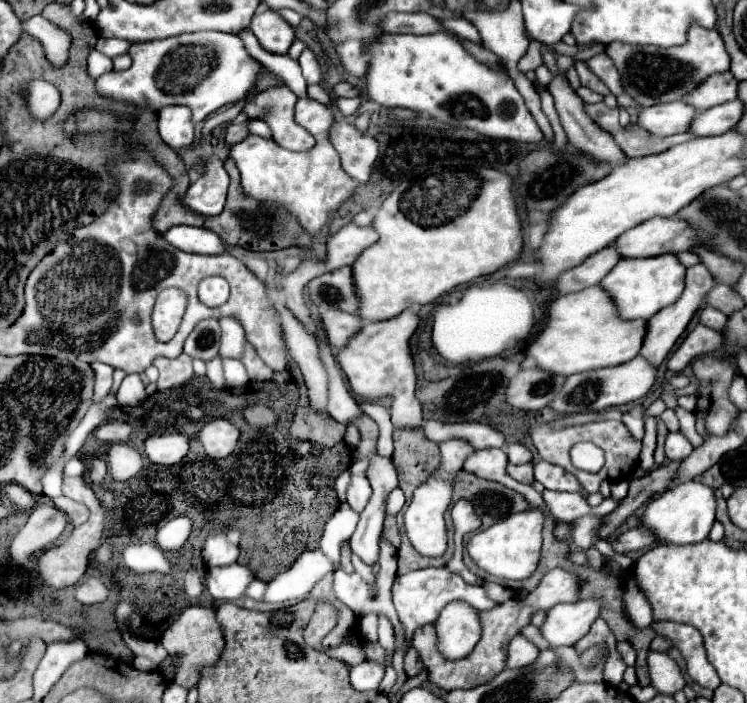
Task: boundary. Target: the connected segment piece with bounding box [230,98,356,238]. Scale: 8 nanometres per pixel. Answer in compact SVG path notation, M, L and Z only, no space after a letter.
M310 98L298 99L295 105L294 117L295 121L308 130L316 140L316 146L304 154L298 154L298 152L290 152L282 148L278 150L277 146L280 146L277 142L270 138L262 138L262 136L246 136L242 142L234 144L230 148L230 158L236 162L236 168L240 170L240 180L242 180L242 192L254 200L260 200L260 202L270 202L270 204L278 204L282 208L286 208L286 212L290 212L290 216L314 238L318 236L318 232L324 228L324 224L328 222L328 214L338 210L348 198L352 198L354 190L356 190L356 184L350 182L348 174L342 170L340 166L340 158L334 150L334 146L330 144L330 138L328 138L328 130L332 128L334 124L334 110L328 108L328 106L322 106Z

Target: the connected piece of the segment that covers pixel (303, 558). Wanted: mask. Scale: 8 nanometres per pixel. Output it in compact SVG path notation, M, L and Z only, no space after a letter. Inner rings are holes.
M306 550L294 560L294 564L286 572L278 574L268 584L262 602L300 602L308 598L314 584L332 570L332 562L320 550Z

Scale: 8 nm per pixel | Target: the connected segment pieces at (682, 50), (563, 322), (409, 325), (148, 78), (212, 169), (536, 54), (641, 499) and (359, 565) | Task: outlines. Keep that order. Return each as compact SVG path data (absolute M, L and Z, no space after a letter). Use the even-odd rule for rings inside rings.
M690 26L686 46L658 48L658 46L626 46L622 42L612 42L610 46L606 46L606 54L616 64L624 82L624 90L640 106L654 106L662 102L682 100L708 76L726 72L730 68L730 56L726 52L722 36L716 30L702 30L700 26Z
M590 286L586 290L560 296L552 302L548 320L550 322L546 324L546 330L536 336L526 354L534 356L538 368L566 376L596 370L602 366L618 366L630 358L636 358L640 354L648 324L642 318L620 318L616 304L602 286Z
M404 310L390 320L368 322L354 338L350 338L346 348L340 348L338 354L338 362L348 376L354 394L360 394L364 400L392 396L391 420L399 428L417 428L422 422L422 408L414 396L416 370L410 354L410 338L416 332L418 324L420 318L412 310Z
M194 32L132 44L128 54L132 56L132 66L124 72L102 74L96 80L98 92L106 98L154 106L154 110L172 104L190 106L194 124L202 122L220 106L246 98L250 90L254 90L258 78L268 72L246 52L244 42L236 34L226 32Z
M212 154L204 160L204 174L190 184L184 202L198 214L216 216L224 208L226 190L228 172L224 170L224 160Z
M530 44L528 52L526 52L526 54L524 54L524 58L520 60L518 68L520 68L522 72L528 72L528 70L536 70L536 68L538 68L538 66L542 66L542 64L544 64L544 60L542 60L542 54L540 54L538 44Z
M668 462L656 470L652 470L650 474L642 476L642 478L632 478L630 480L630 490L628 496L622 500L620 508L614 510L612 514L604 516L604 524L600 530L600 536L606 538L610 534L614 534L614 530L628 518L632 516L644 502L648 502L652 496L664 492L664 488L670 484L670 480L674 478L678 470L678 462Z
M352 552L352 564L354 564L354 570L368 582L368 584L374 584L374 574L372 574L372 568L370 566L366 566L354 552Z

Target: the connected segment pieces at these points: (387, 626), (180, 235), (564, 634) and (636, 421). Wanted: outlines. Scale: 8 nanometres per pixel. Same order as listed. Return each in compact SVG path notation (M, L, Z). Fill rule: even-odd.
M380 616L378 624L378 642L386 650L394 650L394 634L392 634L392 624L386 616Z
M174 226L166 234L162 234L172 246L180 248L184 252L194 254L222 254L226 252L224 242L206 228L192 228L192 226Z
M590 596L570 604L558 604L550 608L544 626L540 628L544 638L550 642L550 648L574 646L600 616L602 600Z
M626 412L622 416L622 422L630 430L630 434L634 434L634 438L640 438L642 440L642 436L644 436L644 418L642 416L634 416L634 414Z

